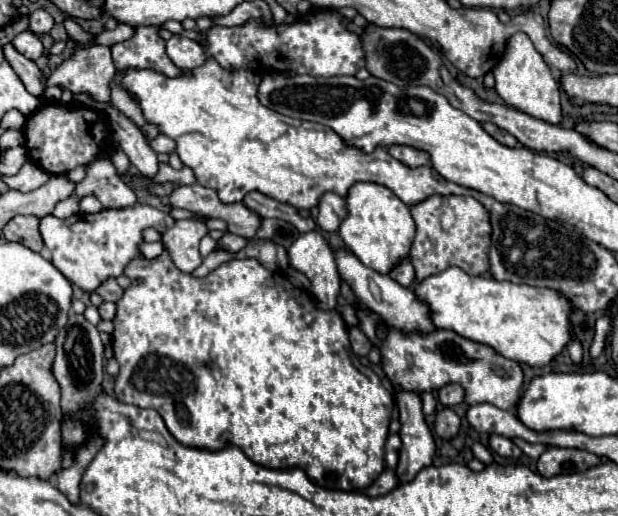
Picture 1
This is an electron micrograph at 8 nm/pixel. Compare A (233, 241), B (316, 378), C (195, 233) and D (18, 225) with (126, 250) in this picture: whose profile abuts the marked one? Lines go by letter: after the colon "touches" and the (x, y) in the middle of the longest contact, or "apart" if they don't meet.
A: apart
B: touches (128, 261)
C: touches (169, 227)
D: touches (40, 233)

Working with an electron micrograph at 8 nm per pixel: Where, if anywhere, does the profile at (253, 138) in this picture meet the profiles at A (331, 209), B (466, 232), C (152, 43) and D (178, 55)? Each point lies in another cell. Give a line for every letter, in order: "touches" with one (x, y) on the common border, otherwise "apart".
A: touches (330, 192)
B: touches (429, 197)
C: touches (151, 69)
D: touches (198, 66)

